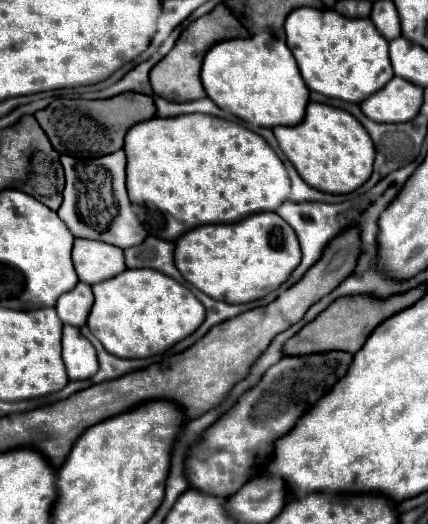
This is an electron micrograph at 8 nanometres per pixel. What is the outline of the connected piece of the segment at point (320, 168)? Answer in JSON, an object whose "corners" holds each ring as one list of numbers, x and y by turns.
{"corners":[[312,102,308,104,308,112,298,126,278,126,274,128,274,136,302,180,316,190,330,194,350,194,372,174,374,144,366,128,362,128,362,124,344,110]]}

